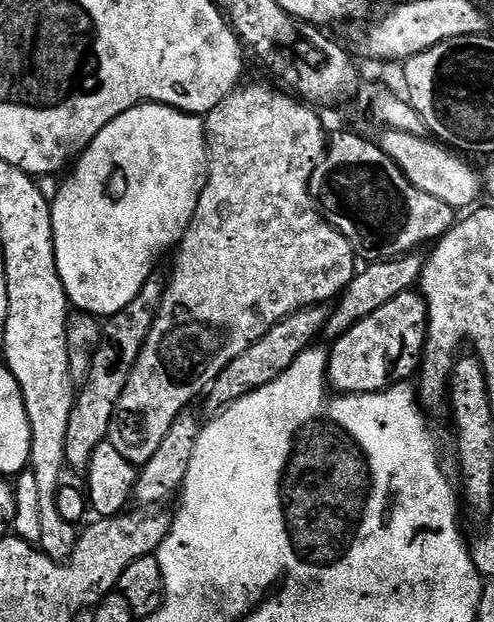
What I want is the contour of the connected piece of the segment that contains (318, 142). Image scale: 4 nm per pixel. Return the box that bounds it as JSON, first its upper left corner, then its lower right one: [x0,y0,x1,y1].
[107,83,357,465]

